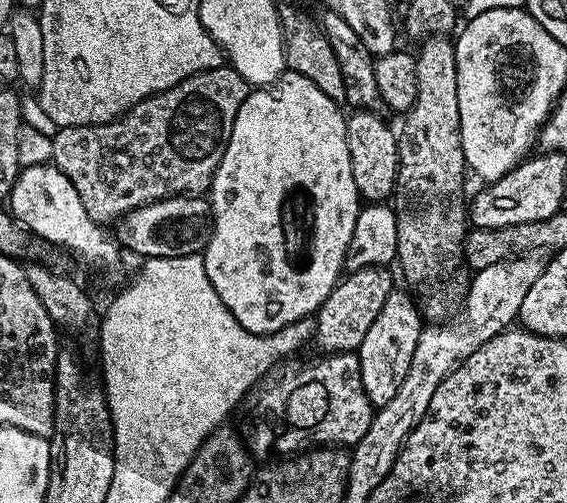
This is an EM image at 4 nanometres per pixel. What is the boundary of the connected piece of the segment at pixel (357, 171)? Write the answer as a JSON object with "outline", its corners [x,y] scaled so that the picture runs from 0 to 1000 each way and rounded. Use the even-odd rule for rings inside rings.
{"outline":[[[633,215],[624,223],[626,227],[614,225],[610,229],[612,245],[608,247],[608,286],[616,286],[616,326],[623,334],[623,366],[630,366],[630,382],[633,384],[635,396],[642,404],[653,406],[656,402],[683,402],[688,396],[690,384],[698,384],[700,364],[704,358],[704,278],[698,266],[698,260],[690,260],[686,252],[683,252],[683,243],[674,235],[668,227],[660,227],[663,221],[654,215]]]}

